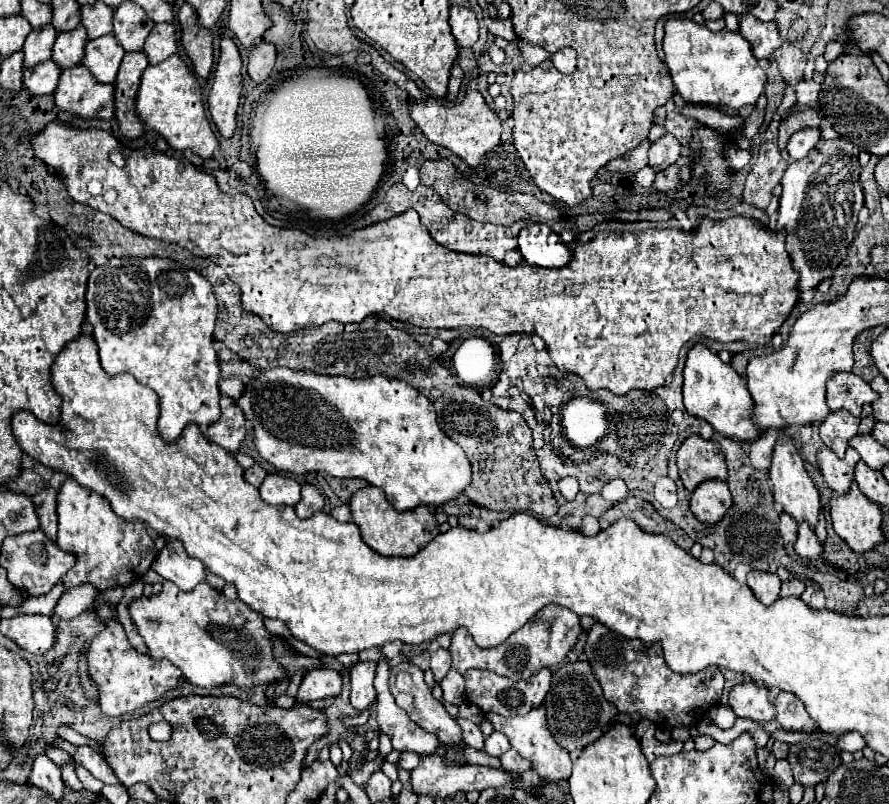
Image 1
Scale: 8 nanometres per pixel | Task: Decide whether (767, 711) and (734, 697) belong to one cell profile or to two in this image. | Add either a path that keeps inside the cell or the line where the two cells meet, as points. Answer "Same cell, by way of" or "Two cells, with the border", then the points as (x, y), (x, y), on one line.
Same cell, by way of (755, 697)

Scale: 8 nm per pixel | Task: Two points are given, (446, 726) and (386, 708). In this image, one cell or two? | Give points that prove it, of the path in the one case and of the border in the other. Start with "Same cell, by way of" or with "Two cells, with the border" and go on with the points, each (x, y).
Two cells, with the border (390, 670), (388, 687), (397, 706), (406, 710), (407, 714), (421, 728), (435, 734), (441, 741), (441, 745)

